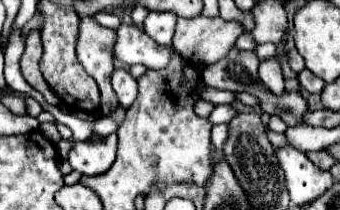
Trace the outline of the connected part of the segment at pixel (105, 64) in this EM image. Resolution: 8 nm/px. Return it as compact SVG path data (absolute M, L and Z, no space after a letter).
M81 17L79 37L77 37L77 59L83 69L97 81L101 91L101 113L107 115L109 107L117 107L117 97L111 87L113 55L111 43L115 43L115 31L101 27L95 17Z

